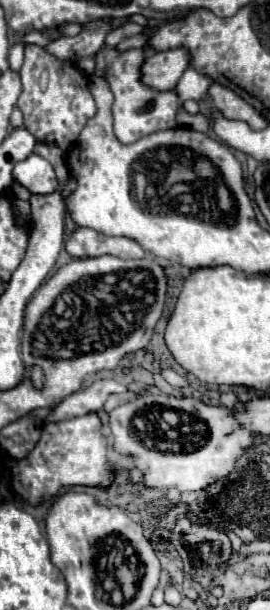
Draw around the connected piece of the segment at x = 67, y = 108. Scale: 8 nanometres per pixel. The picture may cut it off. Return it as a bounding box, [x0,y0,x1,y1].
[17,45,97,149]

